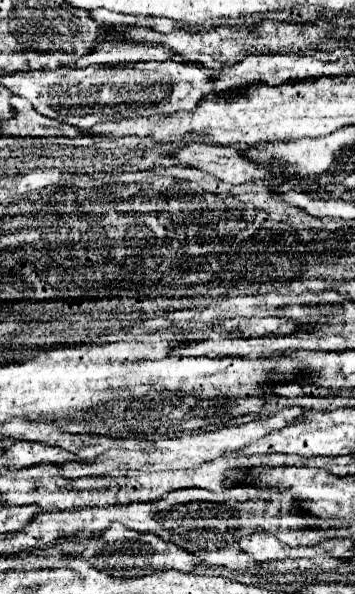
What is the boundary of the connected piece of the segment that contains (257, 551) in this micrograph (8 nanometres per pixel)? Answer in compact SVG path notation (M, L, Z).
M254 534L254 536L243 537L239 540L239 546L242 550L250 552L253 560L284 560L284 558L300 558L300 556L310 556L310 546L302 546L302 548L290 548L282 542L278 542L274 536L270 534Z

